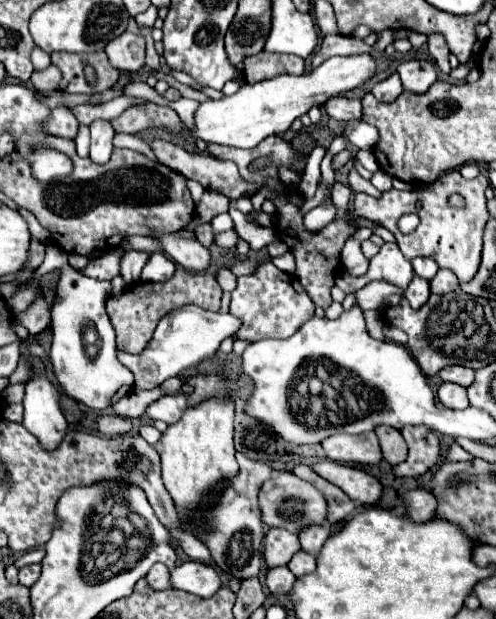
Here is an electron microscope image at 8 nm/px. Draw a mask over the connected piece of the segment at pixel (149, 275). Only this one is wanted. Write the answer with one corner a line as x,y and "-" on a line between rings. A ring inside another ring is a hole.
152,253
150,261
142,269
142,281
150,283
162,283
168,281
176,271
174,261
170,261
164,253

